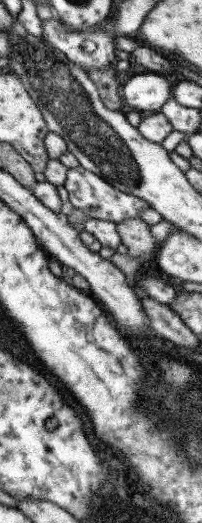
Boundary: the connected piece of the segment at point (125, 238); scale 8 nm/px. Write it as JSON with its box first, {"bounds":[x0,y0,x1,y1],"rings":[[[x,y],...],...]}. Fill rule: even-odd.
{"bounds":[116,218,160,257],"rings":[[[141,218],[118,222],[116,228],[122,242],[127,246],[130,256],[137,257],[143,254],[151,256],[160,247],[160,243],[158,245],[154,236],[152,236],[150,225]]]}

